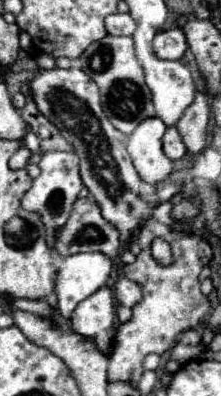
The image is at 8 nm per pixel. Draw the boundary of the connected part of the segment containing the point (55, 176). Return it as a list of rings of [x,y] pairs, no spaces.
[[[45,151],[39,161],[39,177],[33,179],[33,187],[23,197],[23,207],[27,211],[35,211],[41,215],[45,227],[47,227],[47,243],[53,249],[55,245],[55,229],[59,225],[65,225],[67,217],[71,215],[73,203],[83,189],[81,177],[79,177],[79,159],[73,151]]]

